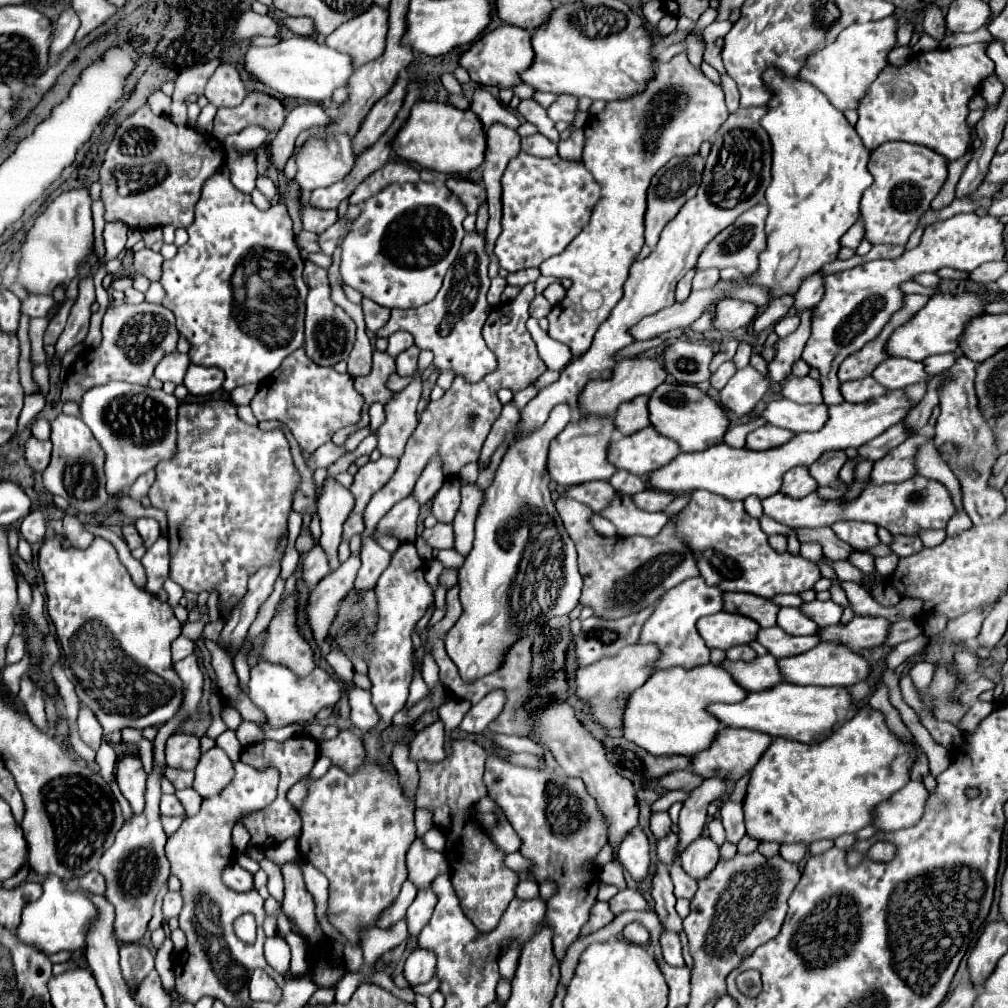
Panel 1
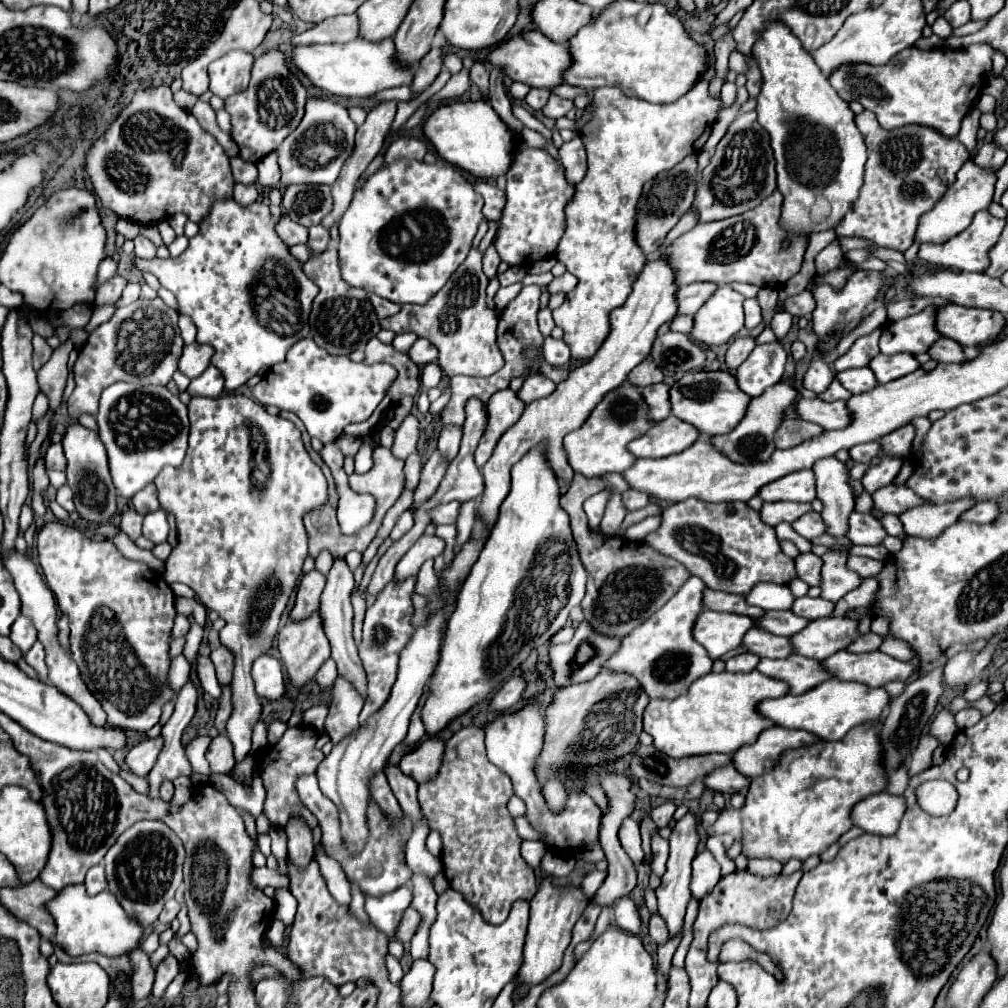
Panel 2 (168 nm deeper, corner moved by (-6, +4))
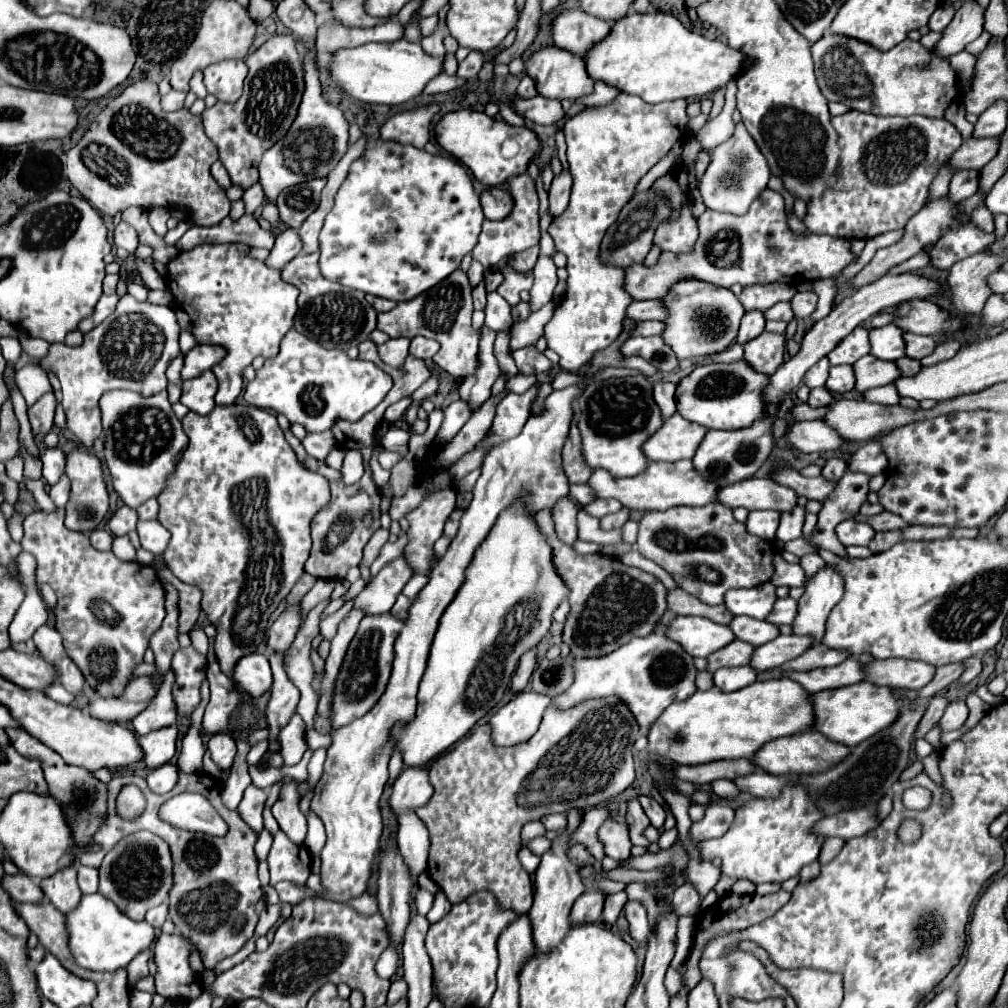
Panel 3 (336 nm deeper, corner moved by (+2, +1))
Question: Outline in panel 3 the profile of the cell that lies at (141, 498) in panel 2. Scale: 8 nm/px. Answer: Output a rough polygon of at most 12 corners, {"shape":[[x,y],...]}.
{"shape":[[146,501],[136,511],[142,521],[158,517],[158,501]]}

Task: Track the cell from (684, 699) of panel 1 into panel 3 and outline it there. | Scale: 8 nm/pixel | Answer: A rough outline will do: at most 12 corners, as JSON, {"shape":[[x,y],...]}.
{"shape":[[790,679],[696,691],[652,725],[678,765],[752,759],[814,727]]}

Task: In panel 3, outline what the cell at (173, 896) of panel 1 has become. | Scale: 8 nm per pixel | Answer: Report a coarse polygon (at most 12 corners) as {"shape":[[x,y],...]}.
{"shape":[[166,903],[148,911],[146,921],[160,929],[168,917]]}

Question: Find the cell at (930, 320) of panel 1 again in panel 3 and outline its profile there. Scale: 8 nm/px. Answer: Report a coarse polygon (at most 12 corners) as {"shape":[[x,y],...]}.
{"shape":[[888,323],[870,329],[870,355],[904,357],[902,329]]}

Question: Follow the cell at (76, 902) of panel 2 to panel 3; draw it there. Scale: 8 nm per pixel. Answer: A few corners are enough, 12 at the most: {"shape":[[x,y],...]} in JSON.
{"shape":[[100,893],[66,915],[70,951],[92,971],[124,969],[156,931]]}

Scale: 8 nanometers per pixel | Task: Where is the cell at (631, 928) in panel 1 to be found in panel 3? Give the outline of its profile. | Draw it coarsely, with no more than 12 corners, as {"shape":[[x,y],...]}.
{"shape":[[624,891],[604,899],[602,921],[614,925],[626,901]]}

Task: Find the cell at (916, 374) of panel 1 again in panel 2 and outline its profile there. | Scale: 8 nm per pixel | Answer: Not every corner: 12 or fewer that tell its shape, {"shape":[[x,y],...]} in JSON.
{"shape":[[878,354],[870,368],[878,384],[920,368],[912,354]]}

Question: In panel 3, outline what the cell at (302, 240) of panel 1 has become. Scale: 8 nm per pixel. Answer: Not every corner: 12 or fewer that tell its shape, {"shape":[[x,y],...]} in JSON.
{"shape":[[226,217],[212,227],[194,225],[174,243],[190,251],[202,243],[244,243],[272,249],[272,231],[256,217]]}

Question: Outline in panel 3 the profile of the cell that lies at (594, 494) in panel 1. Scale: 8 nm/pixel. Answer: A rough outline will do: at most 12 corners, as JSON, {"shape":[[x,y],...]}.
{"shape":[[578,513],[578,539],[616,545],[618,555],[632,545],[620,541],[620,531],[598,529],[598,519]]}

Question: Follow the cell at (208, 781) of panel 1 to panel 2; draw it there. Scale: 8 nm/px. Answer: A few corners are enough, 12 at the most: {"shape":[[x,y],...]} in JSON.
{"shape":[[216,736],[206,752],[212,774],[230,774],[236,758],[228,736]]}

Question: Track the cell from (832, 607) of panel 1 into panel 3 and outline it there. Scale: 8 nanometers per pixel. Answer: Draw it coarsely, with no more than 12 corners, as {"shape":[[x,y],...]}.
{"shape":[[790,597],[776,599],[770,611],[772,625],[792,625],[798,603]]}

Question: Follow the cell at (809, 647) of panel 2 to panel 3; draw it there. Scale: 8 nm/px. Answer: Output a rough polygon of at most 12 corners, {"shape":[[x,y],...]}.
{"shape":[[778,635],[754,649],[756,673],[780,667],[812,647],[810,637]]}

